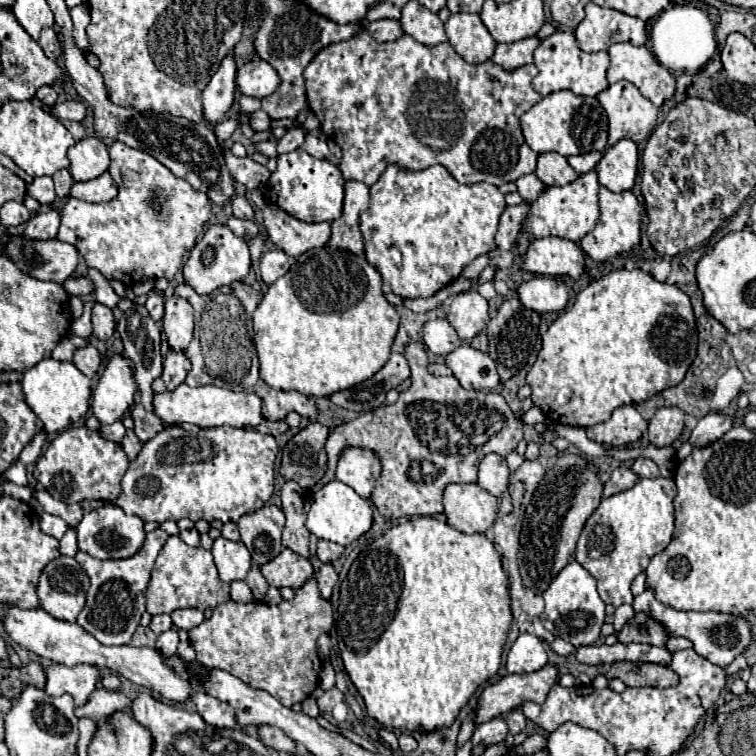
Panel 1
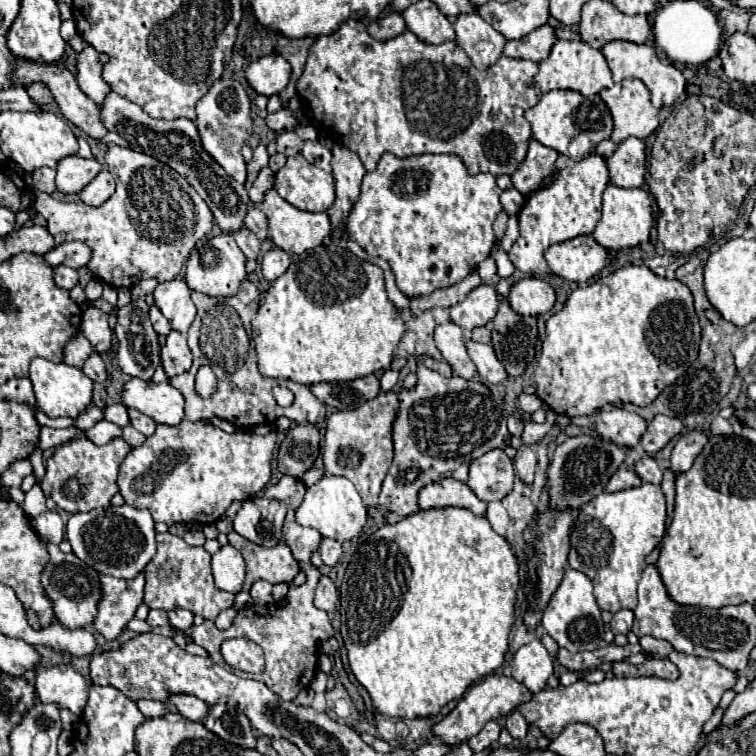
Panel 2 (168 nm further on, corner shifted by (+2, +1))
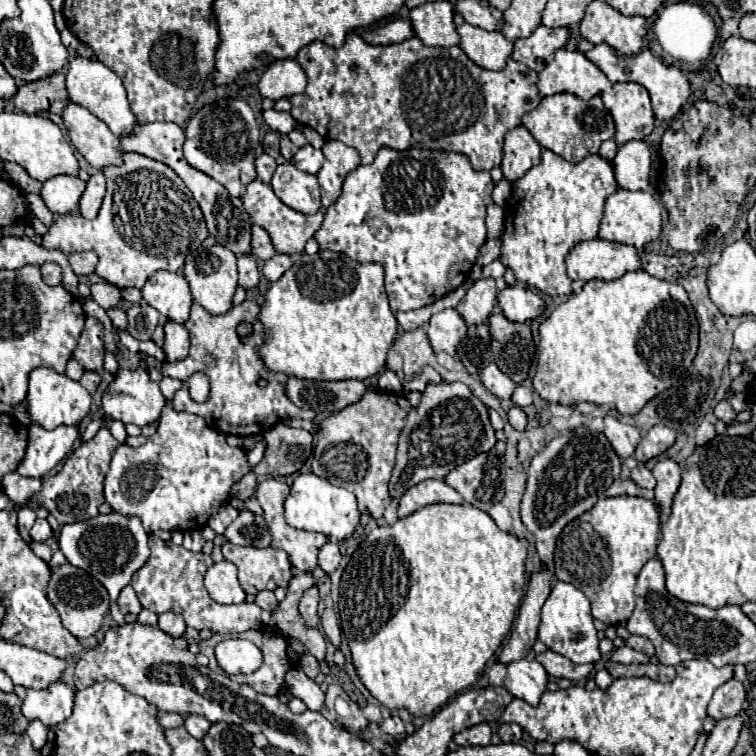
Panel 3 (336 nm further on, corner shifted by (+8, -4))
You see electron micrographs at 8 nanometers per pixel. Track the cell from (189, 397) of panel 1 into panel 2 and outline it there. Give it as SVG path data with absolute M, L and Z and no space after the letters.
M131 378L125 382L123 392L121 392L121 404L125 408L133 408L139 410L147 416L151 416L157 424L179 424L183 420L183 396L181 392L177 392L169 382L161 382L155 384L153 380L139 380L139 378Z

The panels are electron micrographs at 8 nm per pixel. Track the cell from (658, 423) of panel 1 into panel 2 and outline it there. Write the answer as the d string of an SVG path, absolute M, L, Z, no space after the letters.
M657 414L649 426L647 426L647 432L643 434L641 438L641 448L647 452L647 454L655 454L659 452L673 436L677 436L683 428L683 422L679 418L671 418L671 416L663 416L663 414Z

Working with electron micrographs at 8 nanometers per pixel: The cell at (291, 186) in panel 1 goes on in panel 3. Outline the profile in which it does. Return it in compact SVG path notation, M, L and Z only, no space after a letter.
M293 163L277 165L271 187L287 207L299 213L317 213L321 209L321 189L317 177L299 171Z

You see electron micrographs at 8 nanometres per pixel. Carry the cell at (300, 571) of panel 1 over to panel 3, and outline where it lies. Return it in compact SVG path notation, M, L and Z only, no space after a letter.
M229 541L223 545L223 557L237 565L239 583L245 593L255 595L261 589L287 587L291 579L291 563L283 549L239 547Z

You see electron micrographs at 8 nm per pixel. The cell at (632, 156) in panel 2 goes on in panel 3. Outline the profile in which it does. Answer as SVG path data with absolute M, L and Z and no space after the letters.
M629 141L621 145L611 165L621 189L641 191L649 187L651 153L645 141Z

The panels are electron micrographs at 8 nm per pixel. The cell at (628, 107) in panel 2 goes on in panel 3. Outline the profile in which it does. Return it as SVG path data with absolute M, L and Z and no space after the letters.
M615 83L611 93L601 95L615 121L615 143L645 139L653 131L653 111L649 93L639 83Z

